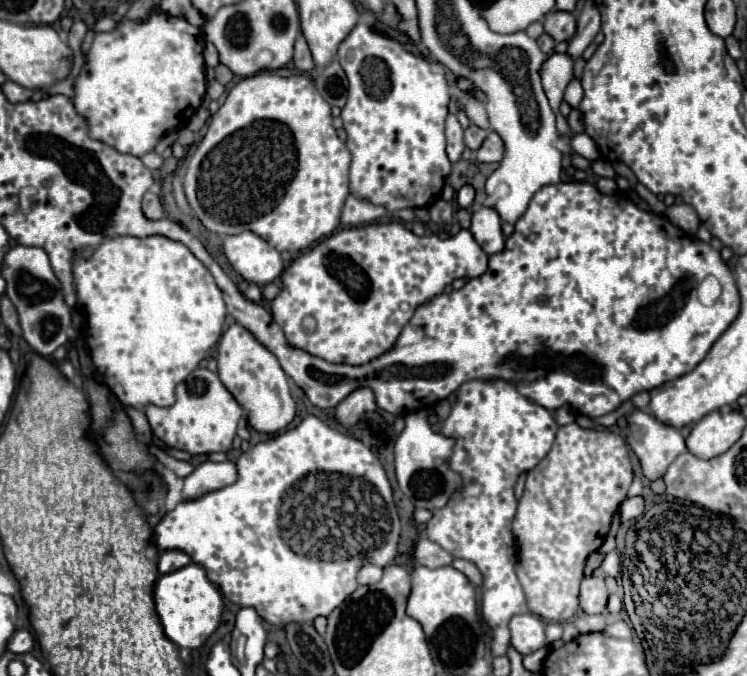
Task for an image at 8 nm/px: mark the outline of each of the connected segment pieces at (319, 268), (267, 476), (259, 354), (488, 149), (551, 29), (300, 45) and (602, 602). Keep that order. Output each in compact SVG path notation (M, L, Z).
M393 221L393 223L385 223L385 225L365 225L365 227L349 227L349 229L341 229L333 235L329 235L327 239L323 239L321 243L317 243L315 247L311 247L309 251L303 251L297 259L293 259L293 263L283 271L281 275L281 291L279 295L273 299L271 303L271 313L273 319L281 325L287 341L293 347L299 347L315 357L321 357L329 363L349 363L349 365L363 365L369 363L371 359L383 355L383 351L389 351L391 345L395 343L395 339L399 337L401 329L405 327L405 323L413 317L415 307L427 303L427 299L433 299L435 295L443 293L443 289L447 285L451 285L455 279L473 279L479 277L487 271L487 253L477 245L477 241L473 239L473 235L467 229L461 229L455 237L451 239L439 239L437 235L425 235L425 237L417 237L411 231L407 231L401 223Z
M307 415L301 421L301 425L297 425L295 429L289 429L283 435L277 435L277 437L273 437L269 441L253 445L249 451L245 451L237 459L235 465L237 465L237 481L233 485L227 485L227 487L217 489L217 491L211 491L211 493L207 493L207 495L203 495L199 499L193 499L193 501L181 501L173 511L169 511L159 521L159 525L155 527L153 537L151 537L151 543L159 551L179 549L179 551L187 553L193 561L197 561L205 569L207 579L221 589L221 593L223 593L223 597L227 601L231 601L235 605L241 605L241 607L253 607L259 613L259 617L265 619L271 625L313 621L319 615L327 617L335 607L339 607L339 603L343 603L343 599L347 599L347 595L351 595L351 591L357 589L355 575L357 575L359 567L363 567L367 563L375 563L379 567L385 567L385 565L393 563L393 559L397 555L397 543L399 543L401 525L399 525L399 517L397 517L397 511L395 511L395 505L393 505L391 485L387 481L385 469L379 463L379 459L361 441L343 435L335 427L325 425L315 415Z
M233 323L219 341L219 379L235 401L247 411L247 423L259 433L277 433L285 429L297 413L297 403L291 397L287 375L281 369L277 357L267 351L245 327Z
M491 131L487 135L483 145L475 151L475 157L481 163L493 163L493 161L501 161L503 159L503 141L499 139L499 135L495 131Z
M551 11L545 15L545 33L549 33L557 43L569 41L571 35L575 33L575 27L577 27L577 21L573 13Z
M299 35L297 41L295 41L293 63L295 63L295 67L297 67L299 71L311 71L311 69L315 67L313 59L311 59L311 51L309 51L309 47L307 47L307 43L305 43L305 39L303 39L303 35Z
M597 569L591 577L583 577L581 583L581 609L585 613L601 613L607 605L607 587L605 587L605 575L601 569Z

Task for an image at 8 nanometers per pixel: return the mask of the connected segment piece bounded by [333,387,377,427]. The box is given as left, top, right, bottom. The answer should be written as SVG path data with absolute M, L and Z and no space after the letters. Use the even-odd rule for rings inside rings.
M363 387L359 391L353 391L347 399L343 399L335 411L333 411L333 419L341 425L341 427L351 427L355 425L361 415L365 411L375 411L375 397L373 397L373 391Z

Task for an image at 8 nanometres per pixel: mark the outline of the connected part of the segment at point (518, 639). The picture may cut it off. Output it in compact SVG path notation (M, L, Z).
M531 613L515 615L509 621L511 645L521 653L529 655L541 647L545 647L545 623Z

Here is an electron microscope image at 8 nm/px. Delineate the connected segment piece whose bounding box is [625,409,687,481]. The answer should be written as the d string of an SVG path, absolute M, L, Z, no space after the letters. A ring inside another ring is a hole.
M635 409L627 415L625 427L627 443L633 453L639 457L645 477L651 481L661 477L667 467L681 455L685 447L685 439L673 427L663 427L649 413Z

